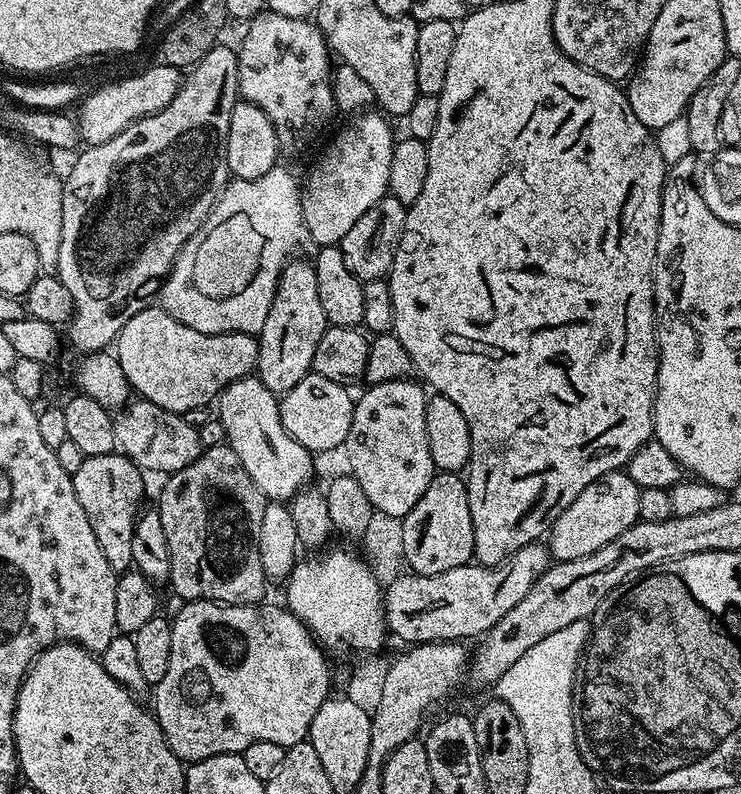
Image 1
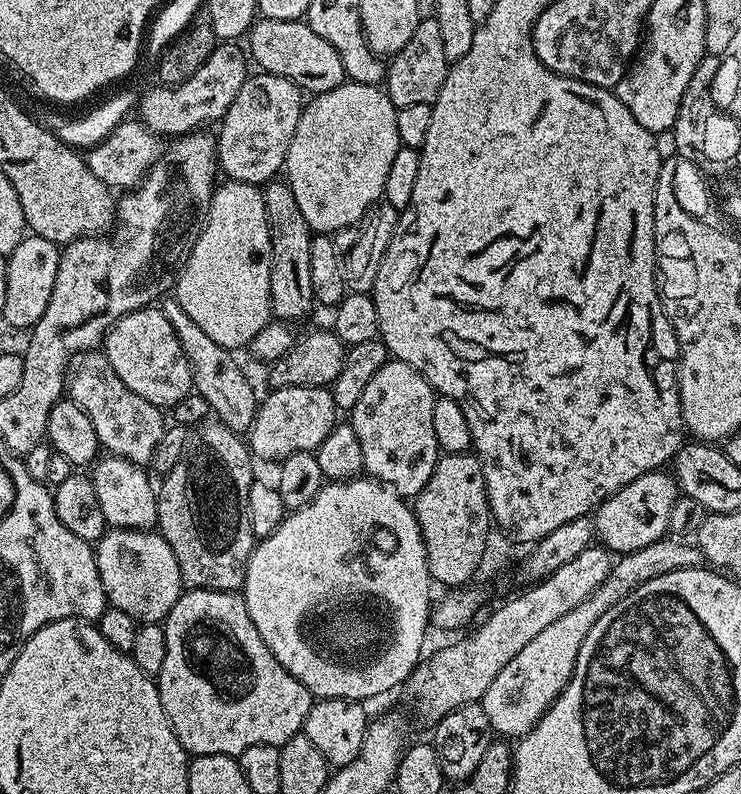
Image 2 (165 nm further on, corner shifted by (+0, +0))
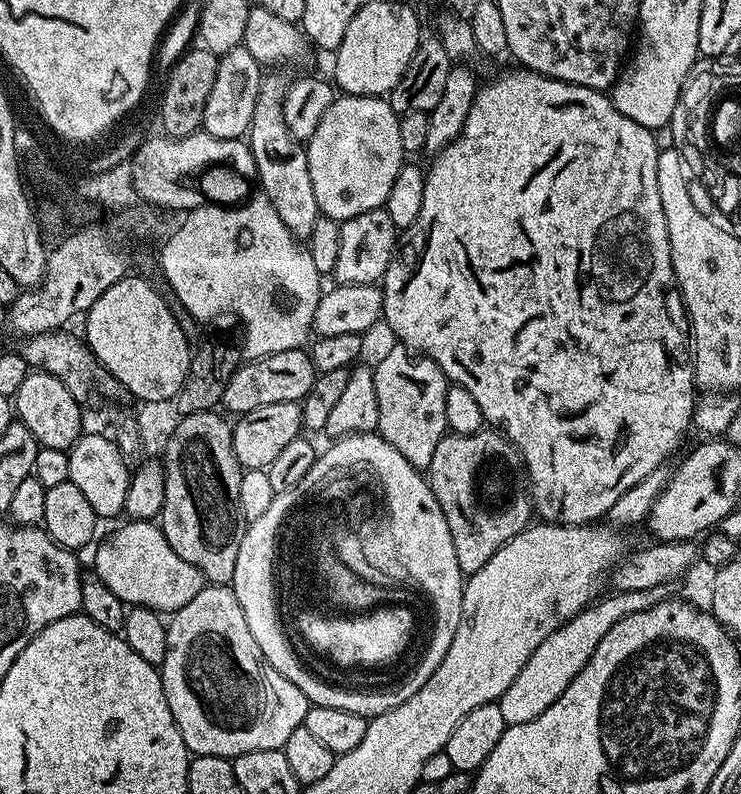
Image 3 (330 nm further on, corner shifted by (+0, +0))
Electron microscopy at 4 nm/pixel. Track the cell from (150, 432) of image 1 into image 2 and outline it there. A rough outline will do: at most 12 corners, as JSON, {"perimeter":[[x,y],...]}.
{"perimeter":[[103,351],[75,357],[66,392],[105,453],[153,463],[163,411]]}

